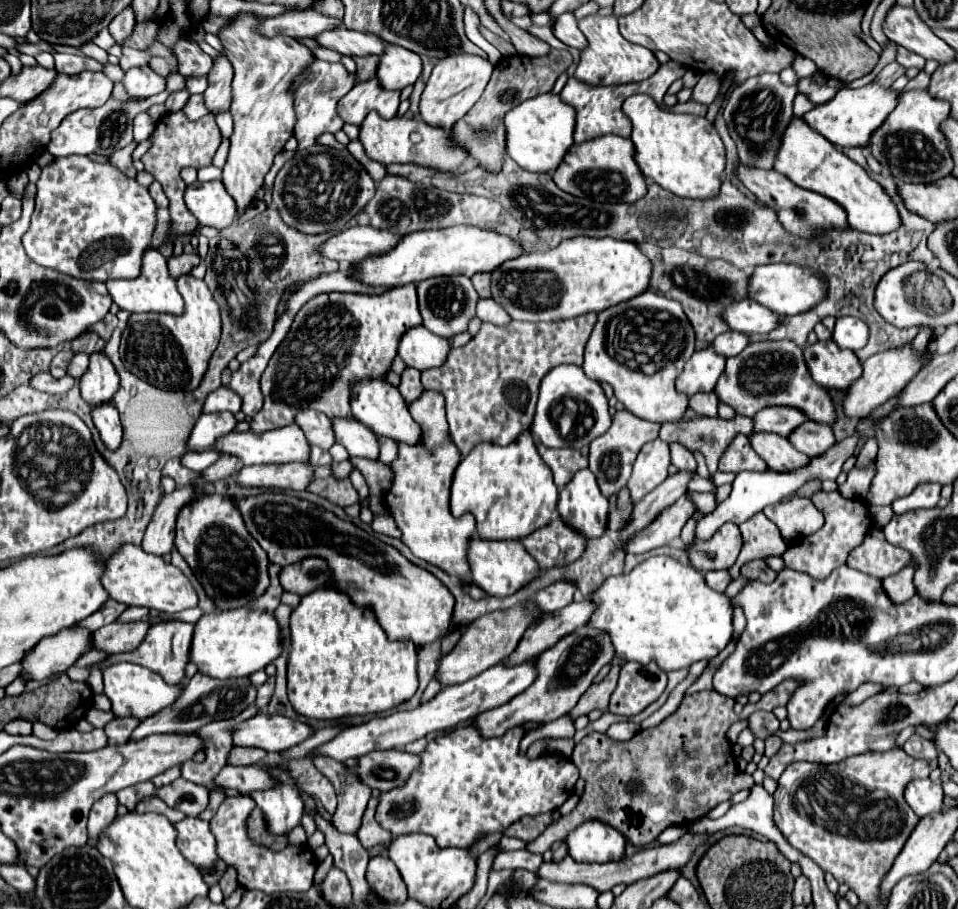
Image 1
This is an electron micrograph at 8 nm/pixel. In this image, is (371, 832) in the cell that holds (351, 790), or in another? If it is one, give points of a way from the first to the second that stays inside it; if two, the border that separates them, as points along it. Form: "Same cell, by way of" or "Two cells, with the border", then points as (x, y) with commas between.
Two cells, with the border (356, 835), (357, 830), (359, 830), (359, 828), (361, 827), (362, 817), (368, 806), (369, 800), (370, 798), (372, 798)

